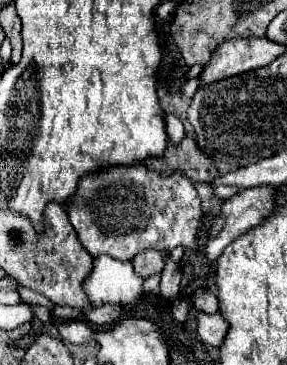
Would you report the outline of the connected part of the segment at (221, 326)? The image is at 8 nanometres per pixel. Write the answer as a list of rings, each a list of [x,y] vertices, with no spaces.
[[[199,313],[199,337],[213,345],[213,347],[221,347],[225,335],[229,331],[229,323],[225,321],[225,317],[221,317],[221,313],[213,313],[213,315],[207,315],[207,313]]]

